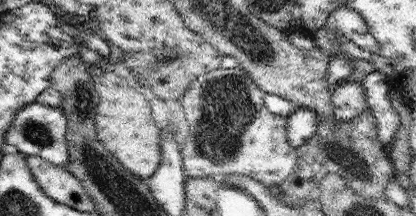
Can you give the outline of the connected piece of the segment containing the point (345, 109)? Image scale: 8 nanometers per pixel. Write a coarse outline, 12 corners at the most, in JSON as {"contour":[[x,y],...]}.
{"contour":[[361,82],[332,91],[337,122],[350,122],[367,107]]}

